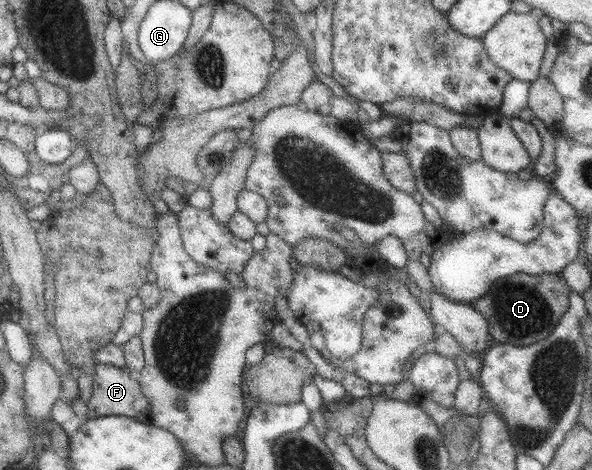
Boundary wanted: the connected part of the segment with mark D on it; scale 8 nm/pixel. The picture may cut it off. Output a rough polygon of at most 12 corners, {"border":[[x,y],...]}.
{"border":[[562,274],[498,278],[471,308],[499,343],[545,338],[568,306]]}

